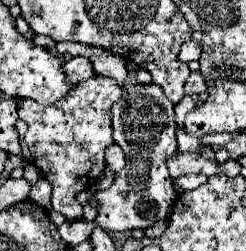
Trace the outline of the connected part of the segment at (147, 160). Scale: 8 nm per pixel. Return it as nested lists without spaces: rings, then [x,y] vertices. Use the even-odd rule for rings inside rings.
[[[58,42],[55,46],[60,54],[86,56],[94,64],[96,74],[106,78],[114,78],[118,86],[122,86],[124,96],[112,106],[112,128],[114,142],[124,150],[128,164],[118,172],[114,184],[106,190],[96,190],[94,200],[98,202],[98,216],[94,224],[102,230],[126,232],[126,230],[146,230],[154,226],[158,220],[168,220],[176,194],[172,194],[172,176],[166,168],[166,158],[178,149],[176,140],[176,120],[174,120],[174,104],[166,100],[162,88],[156,84],[132,84],[128,80],[128,72],[124,68],[126,60],[114,56],[106,50],[98,50],[92,46],[84,46],[78,42]]]

